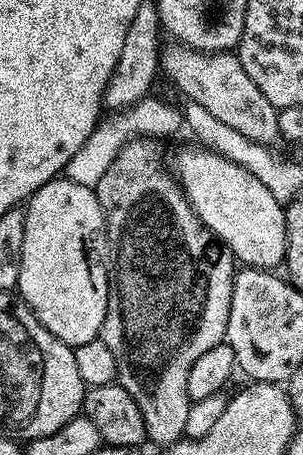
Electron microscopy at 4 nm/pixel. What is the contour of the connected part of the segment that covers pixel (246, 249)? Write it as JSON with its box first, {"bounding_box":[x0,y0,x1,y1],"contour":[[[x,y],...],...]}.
{"bounding_box":[172,146,286,271],"contour":[[[186,146],[172,158],[172,173],[178,179],[196,216],[213,232],[243,267],[273,271],[286,260],[286,211],[272,192],[240,164],[214,150]]]}

